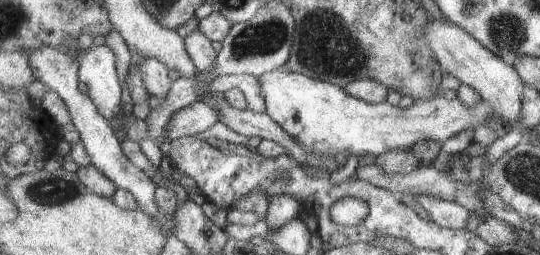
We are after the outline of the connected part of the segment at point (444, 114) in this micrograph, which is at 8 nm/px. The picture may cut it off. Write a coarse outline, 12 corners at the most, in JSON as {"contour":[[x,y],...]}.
{"contour":[[291,72],[259,77],[305,152],[380,157],[499,118],[441,94],[407,108]]}

